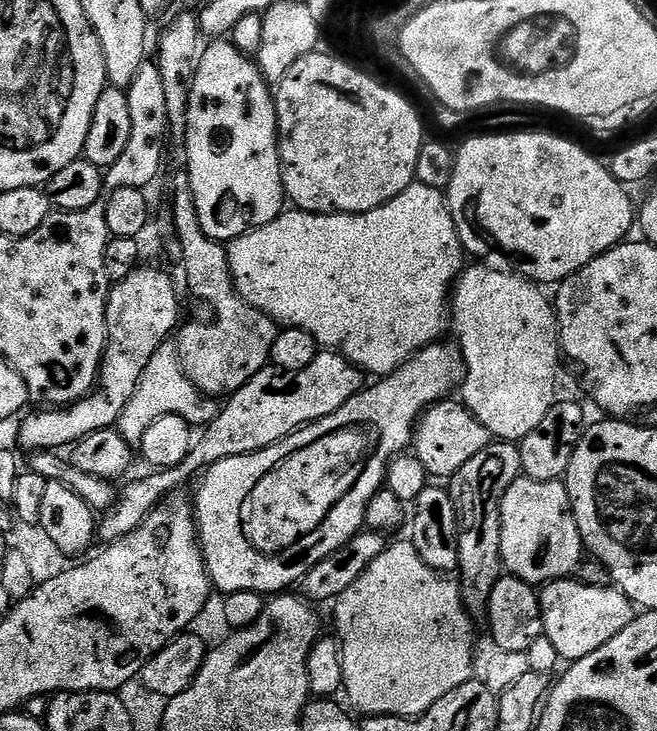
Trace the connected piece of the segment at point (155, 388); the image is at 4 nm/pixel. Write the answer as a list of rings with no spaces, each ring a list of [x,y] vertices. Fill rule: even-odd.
[[[165,342],[158,346],[154,358],[150,358],[150,366],[146,366],[134,390],[134,398],[126,402],[126,410],[122,410],[116,429],[128,439],[129,444],[138,446],[142,442],[142,434],[146,434],[146,430],[150,430],[151,424],[158,422],[158,418],[181,416],[190,425],[206,426],[220,409],[221,405],[213,397],[204,395],[194,382],[188,380],[180,365],[180,354],[176,351],[175,343]]]

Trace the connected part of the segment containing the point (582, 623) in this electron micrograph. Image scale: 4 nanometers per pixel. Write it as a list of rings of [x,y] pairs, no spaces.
[[[579,578],[553,580],[539,589],[544,635],[554,642],[561,661],[571,662],[594,654],[598,646],[606,646],[614,634],[622,634],[634,619],[634,605],[625,592],[615,586],[586,584]]]

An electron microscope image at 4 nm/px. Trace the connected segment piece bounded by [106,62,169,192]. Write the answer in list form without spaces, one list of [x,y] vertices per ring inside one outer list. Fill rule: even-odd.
[[[145,62],[140,65],[138,74],[134,74],[132,83],[127,89],[130,102],[130,142],[126,154],[106,169],[106,188],[113,192],[119,188],[147,189],[148,184],[156,180],[160,167],[166,163],[166,141],[169,138],[169,124],[166,108],[166,91],[162,74],[156,62]]]

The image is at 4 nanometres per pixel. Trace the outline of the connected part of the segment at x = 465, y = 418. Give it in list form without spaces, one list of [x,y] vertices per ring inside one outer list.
[[[445,398],[437,404],[431,404],[420,417],[414,433],[414,454],[426,466],[429,477],[455,476],[474,454],[486,450],[486,446],[493,443],[494,437],[491,432],[478,422],[478,418],[459,399]]]

